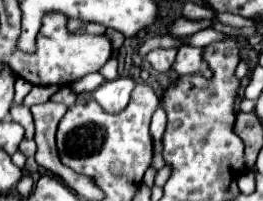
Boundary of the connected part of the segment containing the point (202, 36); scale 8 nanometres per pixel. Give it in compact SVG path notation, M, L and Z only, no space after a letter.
M207 28L192 35L181 37L180 40L186 41L192 47L204 47L213 42L225 40L228 37L229 36L223 32Z

